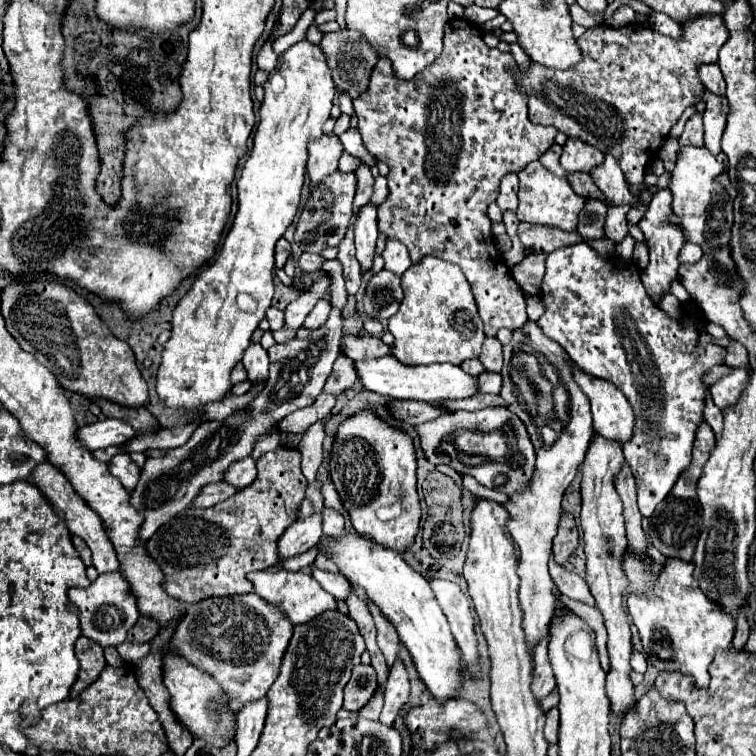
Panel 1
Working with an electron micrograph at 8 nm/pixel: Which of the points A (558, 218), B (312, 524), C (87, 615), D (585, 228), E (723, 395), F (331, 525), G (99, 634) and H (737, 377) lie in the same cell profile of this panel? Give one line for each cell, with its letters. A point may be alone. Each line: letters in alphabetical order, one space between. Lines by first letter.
A
B
C G
D
E H
F

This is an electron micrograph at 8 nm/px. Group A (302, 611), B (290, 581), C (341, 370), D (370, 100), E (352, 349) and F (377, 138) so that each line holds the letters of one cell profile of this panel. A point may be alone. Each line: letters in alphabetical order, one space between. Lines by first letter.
A B
C
D F
E

